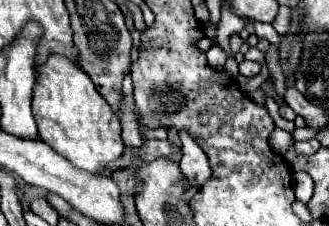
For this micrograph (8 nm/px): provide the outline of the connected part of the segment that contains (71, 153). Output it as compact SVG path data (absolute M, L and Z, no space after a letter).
M51 54L45 64L35 68L31 104L41 140L57 154L65 156L73 166L93 174L105 174L105 166L123 154L125 144L121 140L119 116L97 92L91 78L69 58Z

